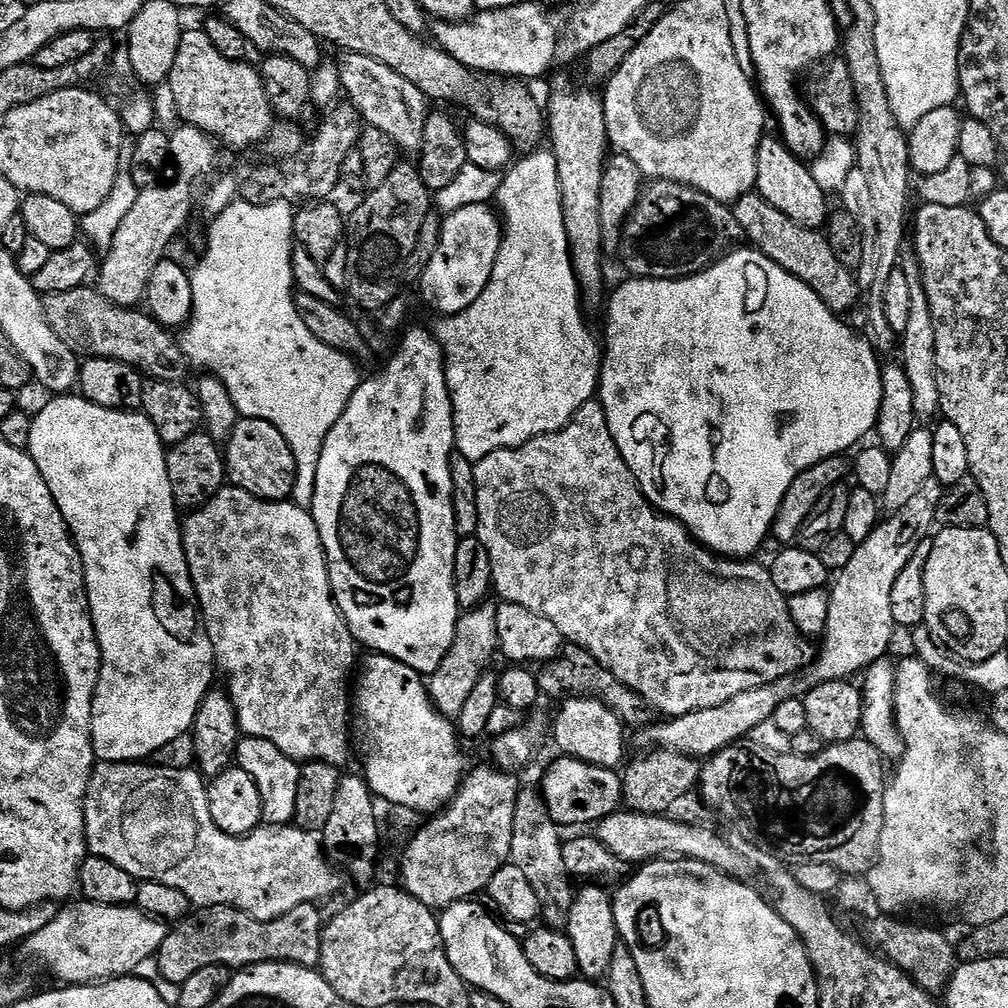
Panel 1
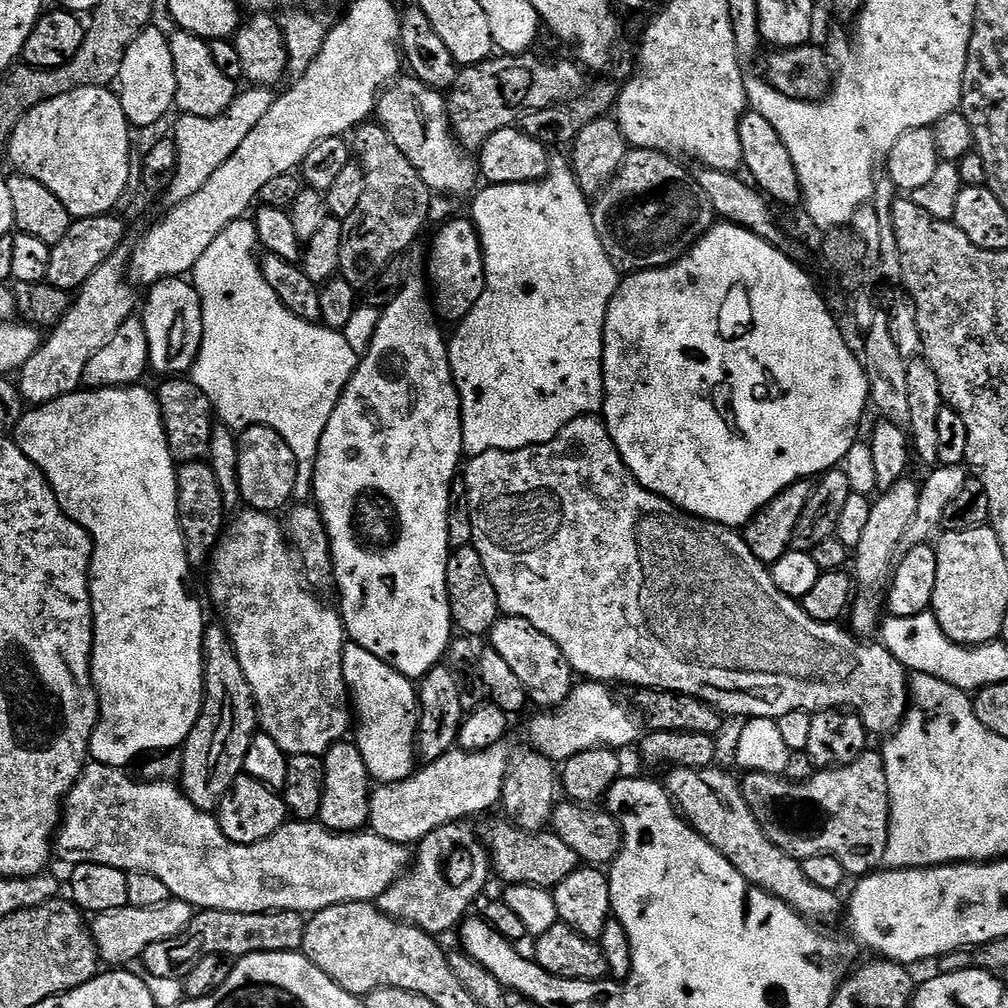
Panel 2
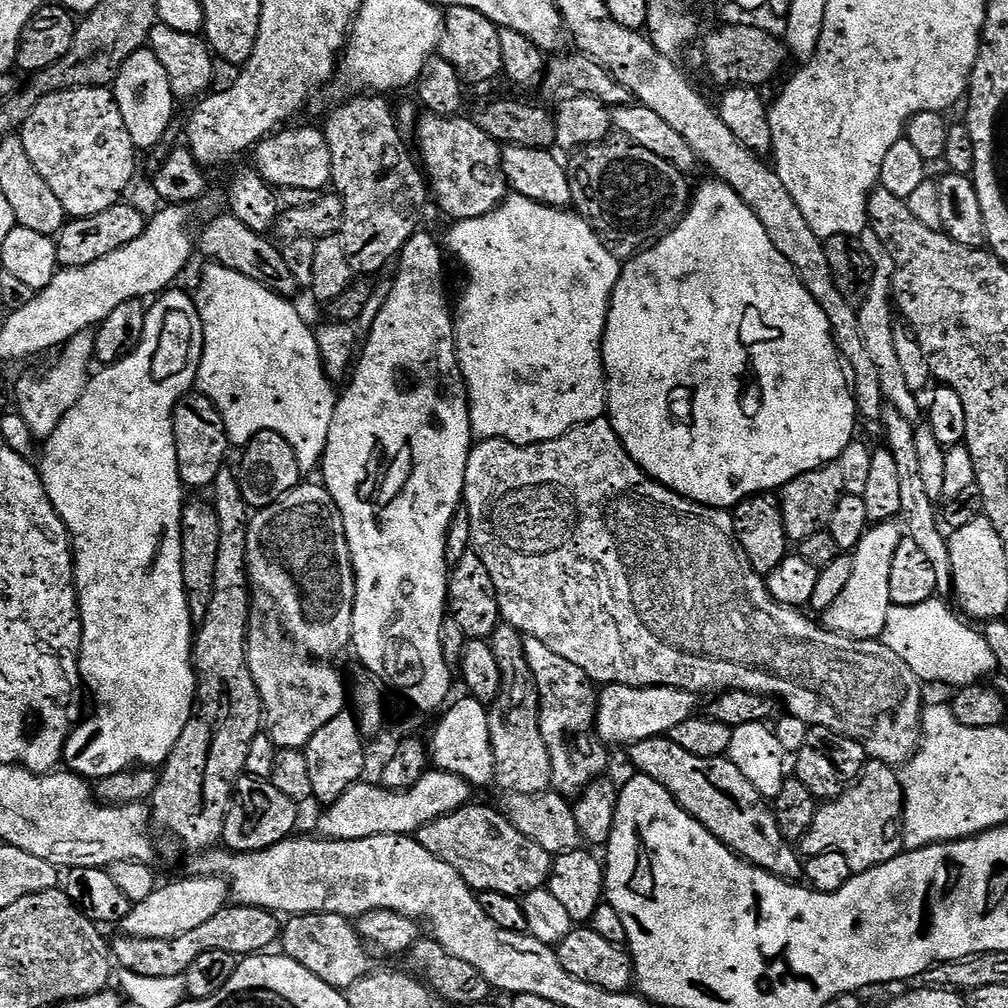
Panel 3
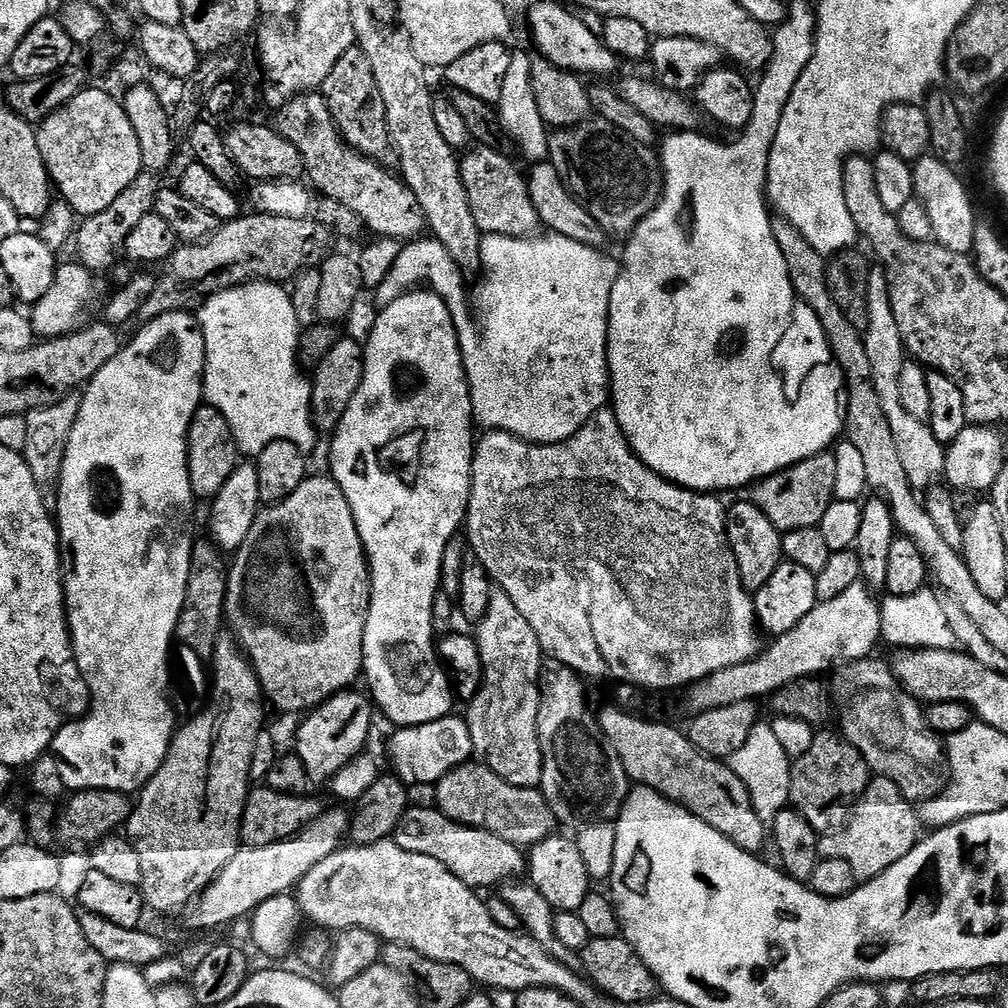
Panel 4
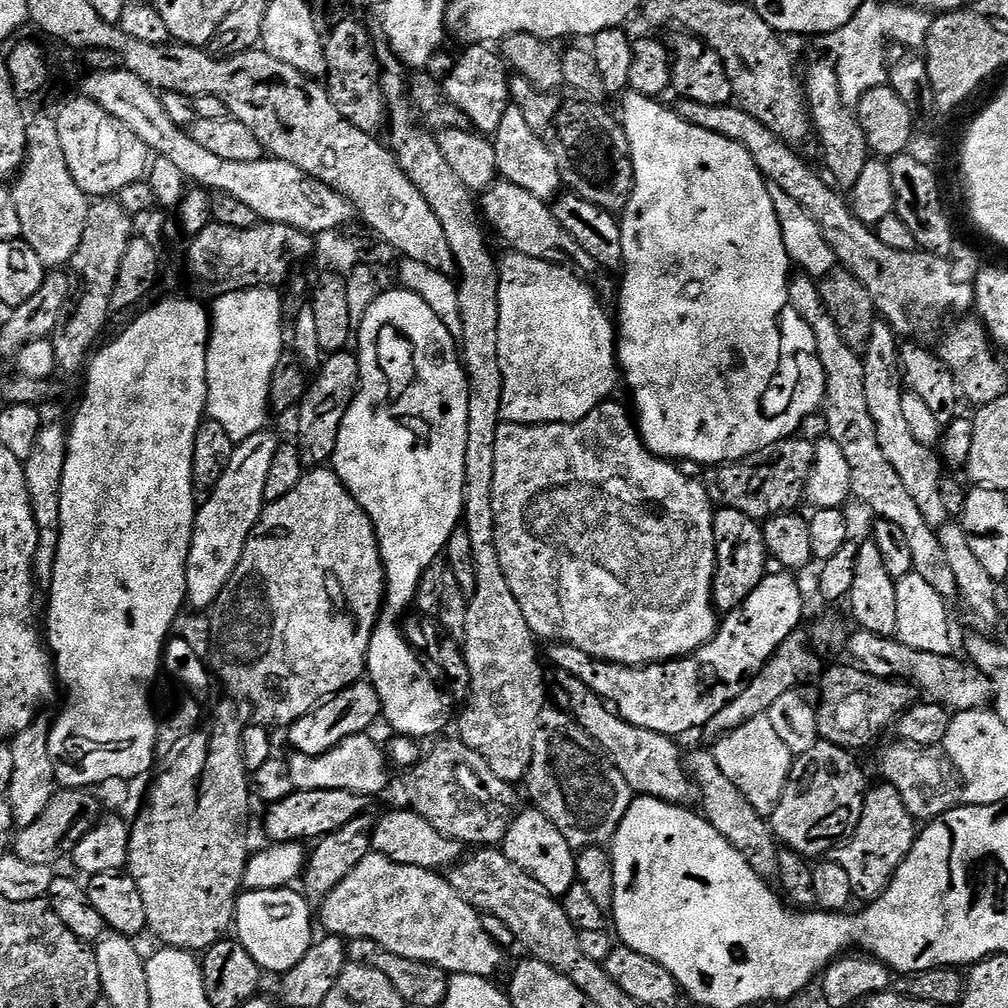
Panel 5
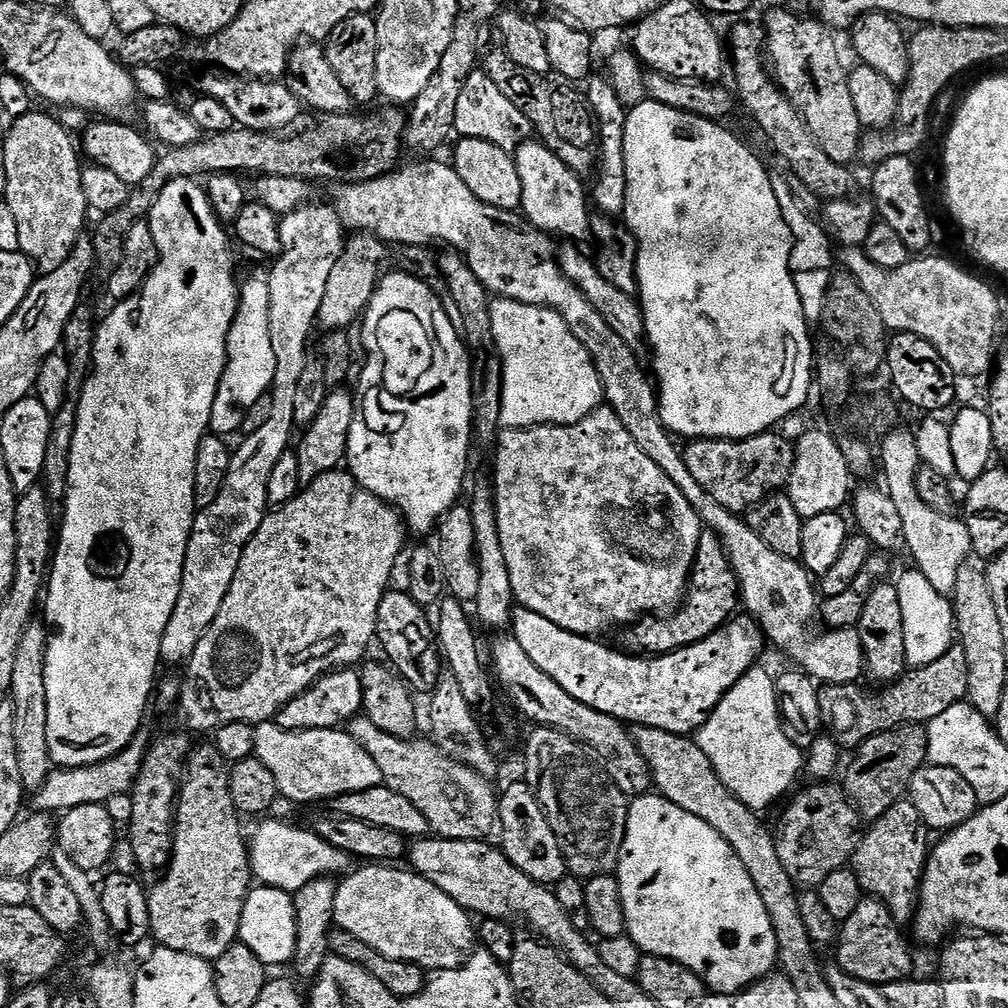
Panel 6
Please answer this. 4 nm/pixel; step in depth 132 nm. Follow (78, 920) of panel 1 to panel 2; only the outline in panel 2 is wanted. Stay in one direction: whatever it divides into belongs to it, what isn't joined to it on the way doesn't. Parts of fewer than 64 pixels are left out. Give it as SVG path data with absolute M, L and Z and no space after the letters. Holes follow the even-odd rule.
M170 898L157 908L127 907L99 913L93 919L96 921L91 921L90 929L99 959L105 965L128 966L131 965L128 964L131 960L139 961L143 957L146 946L154 946L154 942L169 940L185 932L190 926L193 915L192 905Z

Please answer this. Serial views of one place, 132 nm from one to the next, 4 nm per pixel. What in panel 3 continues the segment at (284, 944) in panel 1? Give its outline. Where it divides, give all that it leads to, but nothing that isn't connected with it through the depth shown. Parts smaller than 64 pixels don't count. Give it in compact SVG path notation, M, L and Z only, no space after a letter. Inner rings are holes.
M236 904L225 906L214 918L210 918L210 922L202 922L198 930L190 930L174 938L134 938L117 935L117 940L113 939L110 944L111 955L125 972L142 974L145 978L174 978L183 976L190 962L198 958L198 954L206 954L210 950L226 950L237 958L267 953L271 949L268 947L279 941L281 931L282 920L277 913L268 912L265 908Z

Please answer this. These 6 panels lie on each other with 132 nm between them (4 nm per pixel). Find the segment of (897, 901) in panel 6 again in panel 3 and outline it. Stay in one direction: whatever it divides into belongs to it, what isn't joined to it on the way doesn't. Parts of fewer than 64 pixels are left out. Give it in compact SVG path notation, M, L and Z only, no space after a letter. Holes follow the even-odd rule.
M872 762L864 769L864 775L836 799L821 803L816 809L816 817L810 830L799 841L798 848L805 857L817 856L823 852L837 852L850 862L853 873L869 872L874 866L882 866L905 851L902 831L904 810L904 788L900 785L897 769L890 764Z

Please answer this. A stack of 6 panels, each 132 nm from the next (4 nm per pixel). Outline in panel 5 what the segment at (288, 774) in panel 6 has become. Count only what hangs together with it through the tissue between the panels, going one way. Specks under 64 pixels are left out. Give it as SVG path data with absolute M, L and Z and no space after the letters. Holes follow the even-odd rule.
M361 734L346 738L334 750L321 756L307 756L301 752L287 757L290 774L297 790L350 790L360 796L375 798L388 784L390 761L385 749L371 740L371 735Z

